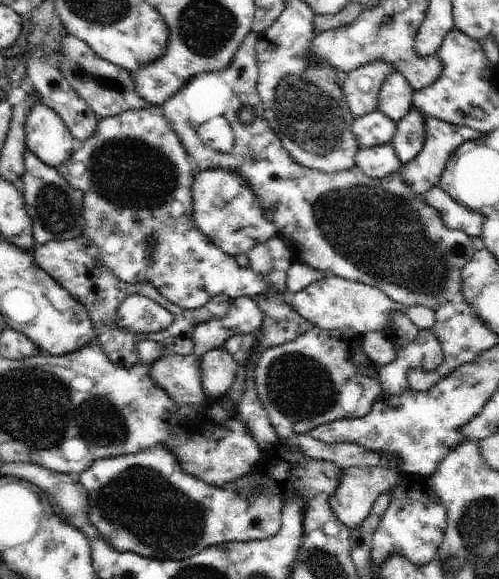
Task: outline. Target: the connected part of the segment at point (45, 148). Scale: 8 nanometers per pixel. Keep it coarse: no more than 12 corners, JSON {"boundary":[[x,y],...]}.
{"boundary":[[38,101],[26,145],[57,168],[82,147],[63,119]]}

